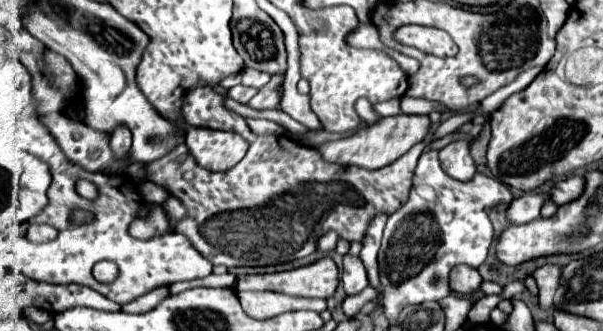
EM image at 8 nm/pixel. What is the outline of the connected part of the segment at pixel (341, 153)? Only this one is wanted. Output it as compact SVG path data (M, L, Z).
M394 115L394 117L384 117L382 121L374 125L360 127L354 135L342 137L330 143L324 143L318 147L324 159L328 163L338 163L338 165L354 165L354 167L364 167L364 169L380 169L402 157L412 145L420 143L430 129L430 119L428 115Z

